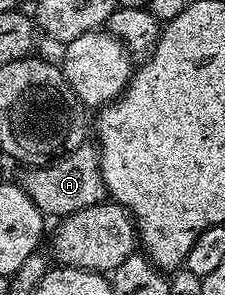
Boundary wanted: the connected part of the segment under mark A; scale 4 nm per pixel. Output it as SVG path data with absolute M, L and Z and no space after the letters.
M86 140L79 148L61 158L54 158L46 166L35 166L24 171L19 185L31 196L41 213L53 220L66 218L96 202L106 201L107 195L101 175L101 156L92 141Z

